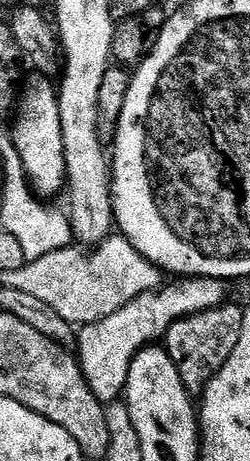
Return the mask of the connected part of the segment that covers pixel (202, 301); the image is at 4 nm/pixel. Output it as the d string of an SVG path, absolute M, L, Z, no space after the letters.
M187 277L182 281L171 281L157 291L133 297L129 305L117 309L117 313L109 313L109 317L101 321L82 324L77 331L79 368L99 402L114 403L124 394L133 357L137 357L144 347L158 344L179 319L220 307L225 302L223 287L222 279Z

